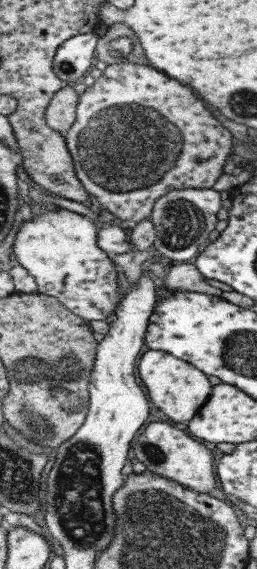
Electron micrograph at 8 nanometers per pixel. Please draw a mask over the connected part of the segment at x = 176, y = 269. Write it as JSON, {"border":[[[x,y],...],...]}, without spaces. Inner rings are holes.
{"border":[[[184,262],[172,264],[168,273],[165,274],[164,288],[168,292],[200,292],[214,297],[220,297],[221,291],[208,286],[204,278],[198,274],[193,264]]]}

